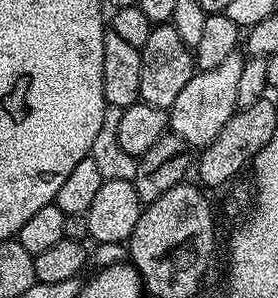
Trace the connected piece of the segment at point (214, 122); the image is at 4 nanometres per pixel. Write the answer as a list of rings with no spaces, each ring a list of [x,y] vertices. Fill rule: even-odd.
[[[235,51],[224,59],[217,67],[203,69],[195,72],[184,88],[176,103],[168,110],[168,129],[175,133],[184,143],[191,147],[205,147],[224,131],[224,123],[232,119],[232,115],[238,109],[237,93],[240,92],[240,74],[244,72],[244,63],[247,58],[241,52]],[[198,145],[198,146],[197,146]]]

